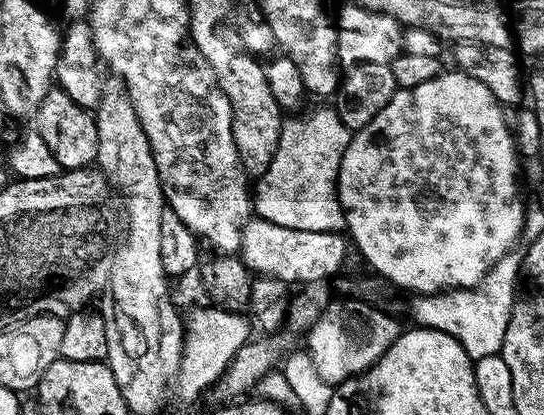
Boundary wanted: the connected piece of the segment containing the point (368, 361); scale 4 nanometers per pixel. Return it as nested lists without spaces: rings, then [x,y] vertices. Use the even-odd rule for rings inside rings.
[[[338,297],[330,303],[307,333],[307,352],[319,376],[331,384],[340,384],[348,378],[356,378],[364,370],[370,370],[385,355],[387,348],[395,344],[397,335],[402,333],[403,326],[391,315],[380,306],[355,298]]]

